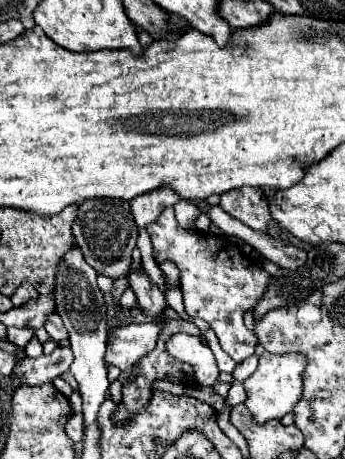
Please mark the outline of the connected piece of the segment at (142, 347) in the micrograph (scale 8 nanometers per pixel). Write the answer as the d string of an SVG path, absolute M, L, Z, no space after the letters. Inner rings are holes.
M160 321L124 325L124 327L118 327L116 331L110 331L106 363L122 371L134 367L138 359L142 359L156 347L160 331L162 331Z

